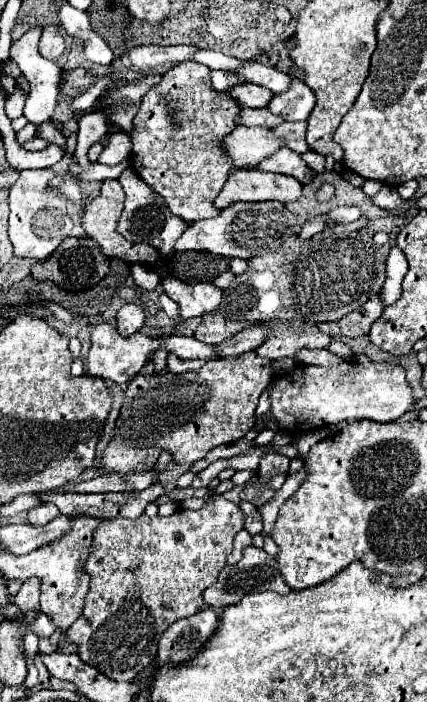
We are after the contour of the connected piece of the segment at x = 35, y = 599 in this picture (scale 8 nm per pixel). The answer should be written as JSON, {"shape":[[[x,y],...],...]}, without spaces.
{"shape":[[[37,578],[25,580],[19,594],[15,596],[15,604],[21,608],[21,612],[40,613],[39,596],[41,596],[41,582]]]}

